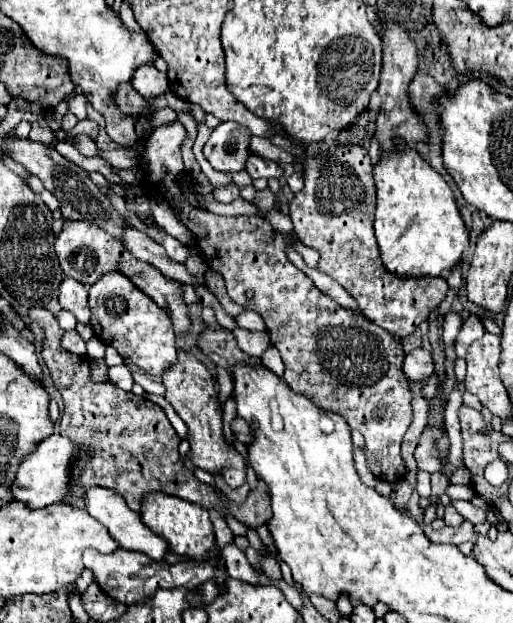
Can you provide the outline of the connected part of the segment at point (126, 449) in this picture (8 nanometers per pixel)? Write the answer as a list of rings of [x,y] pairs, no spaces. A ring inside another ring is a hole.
[[[36,306],[30,310],[30,318],[36,320],[46,332],[42,358],[50,368],[52,380],[64,398],[64,412],[58,432],[68,436],[76,444],[88,444],[92,448],[92,456],[82,456],[82,460],[78,460],[72,468],[72,490],[64,502],[84,508],[82,494],[90,486],[106,486],[120,492],[128,508],[134,512],[140,512],[144,494],[164,492],[200,504],[206,510],[210,506],[216,506],[218,512],[224,516],[218,494],[210,486],[196,480],[194,474],[188,472],[180,462],[180,436],[168,422],[164,410],[154,402],[136,396],[134,392],[116,388],[112,382],[94,384],[90,380],[88,360],[62,348],[60,338],[64,330],[58,326],[56,316],[50,310]]]

